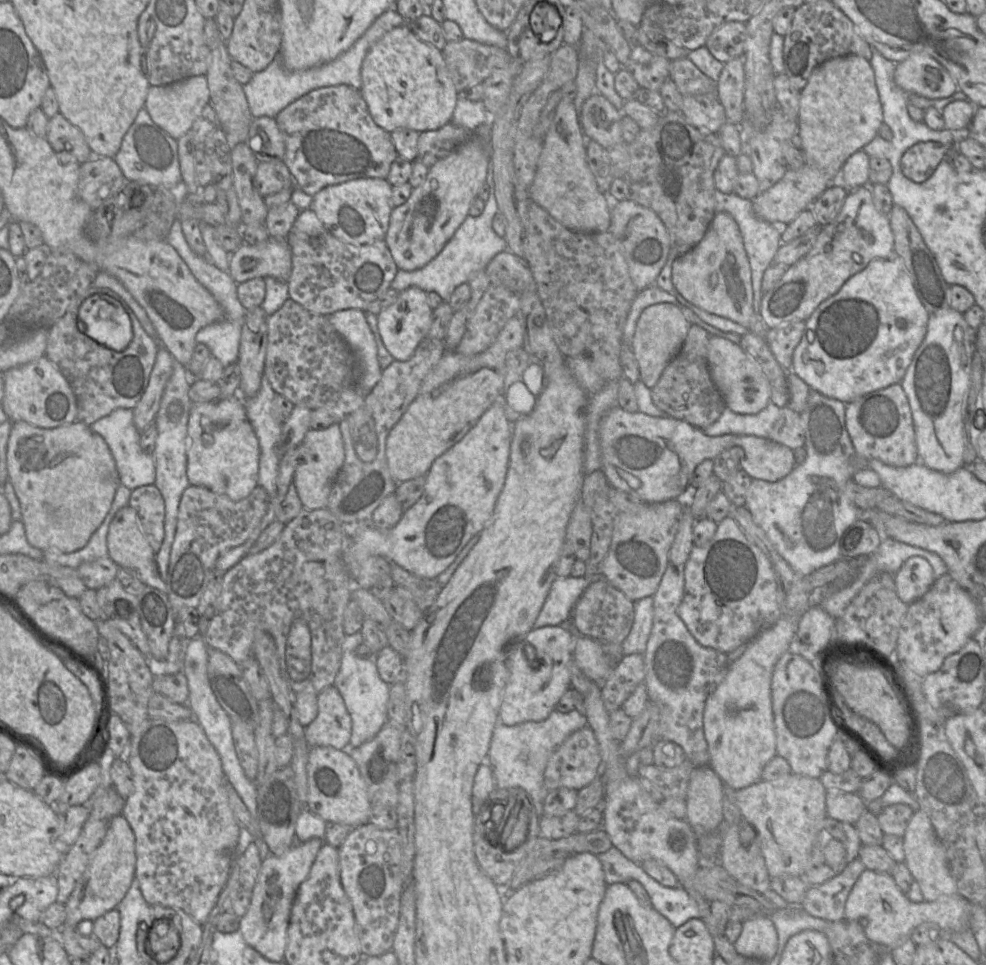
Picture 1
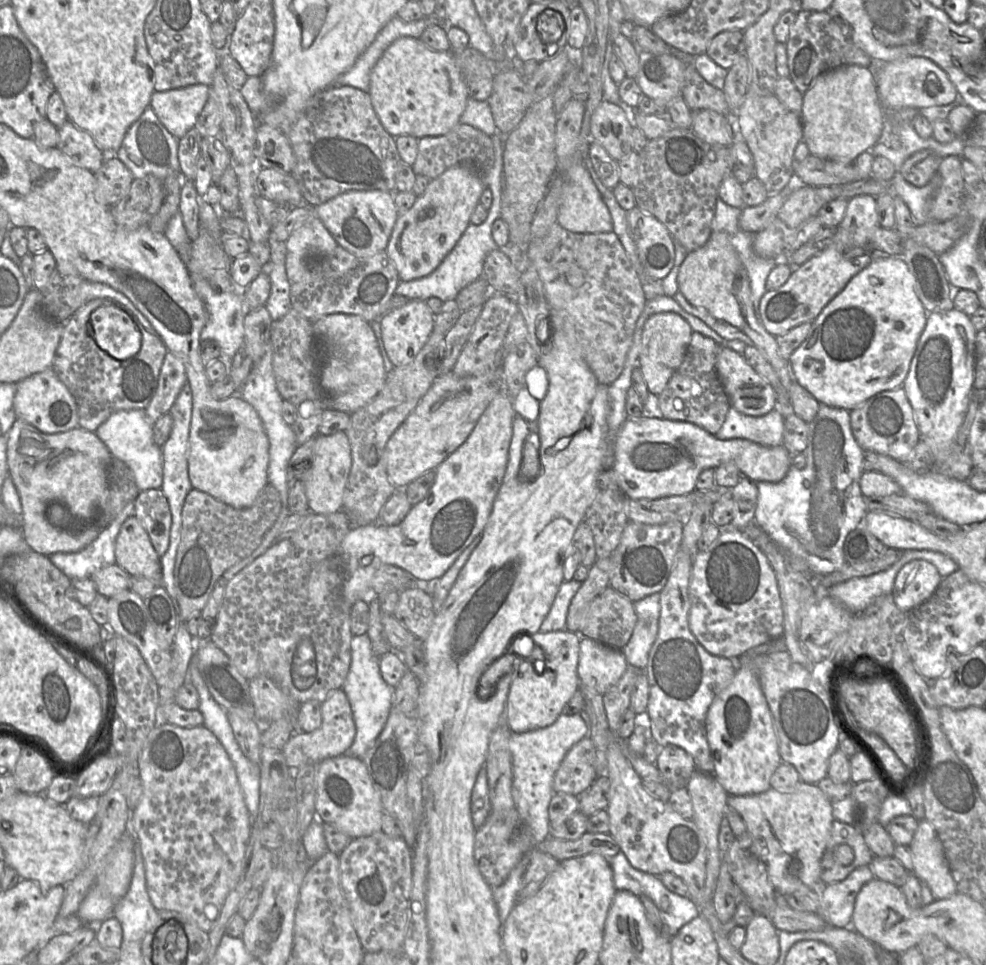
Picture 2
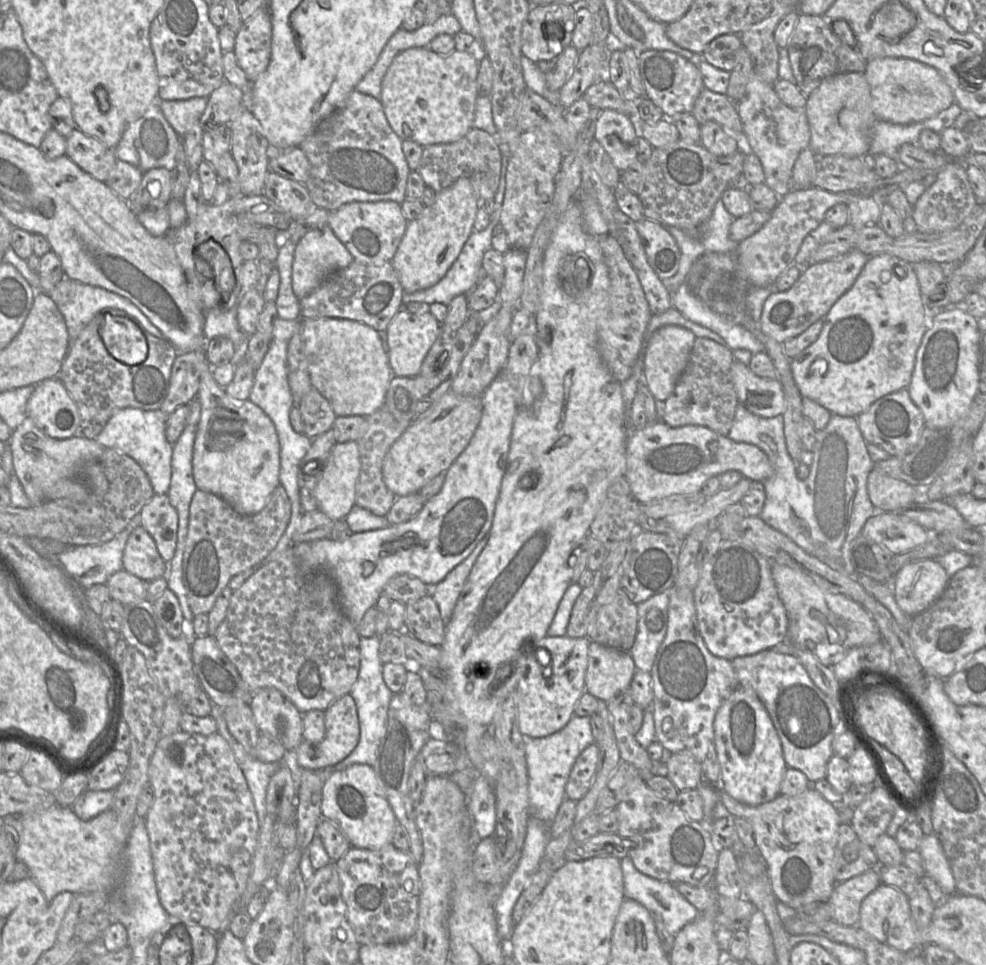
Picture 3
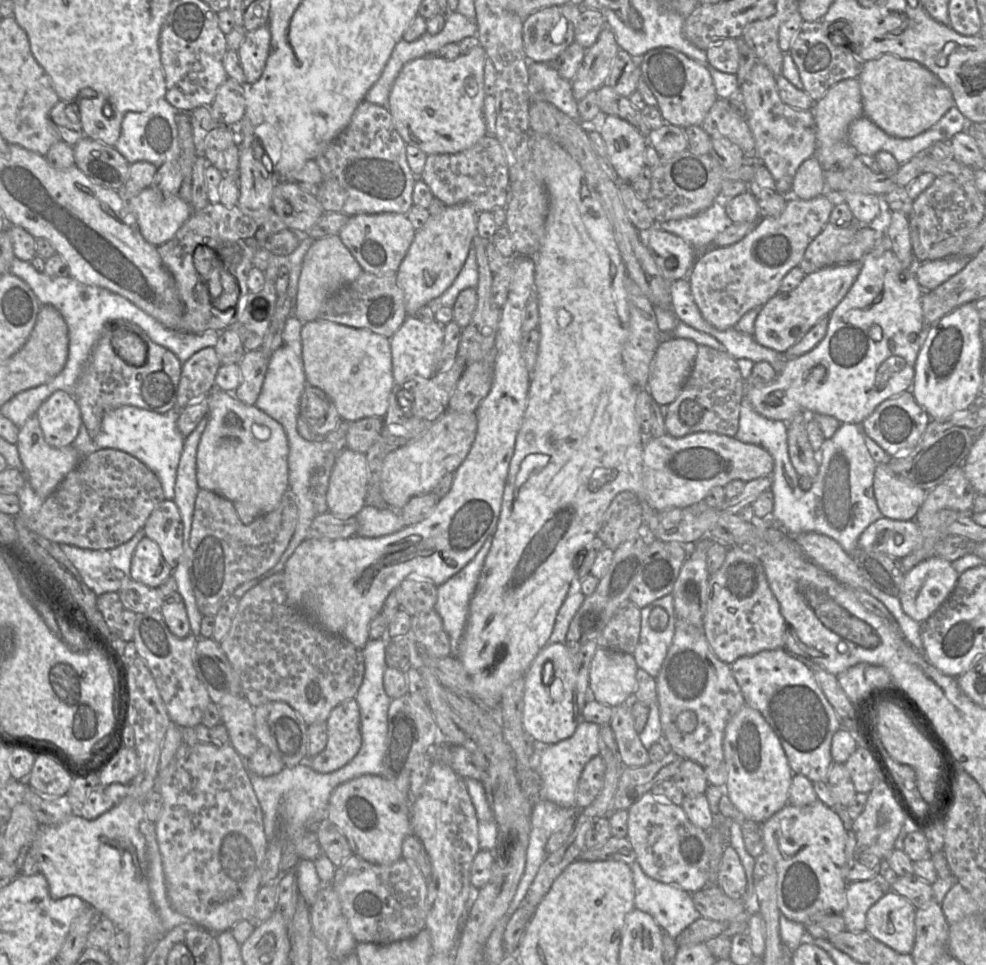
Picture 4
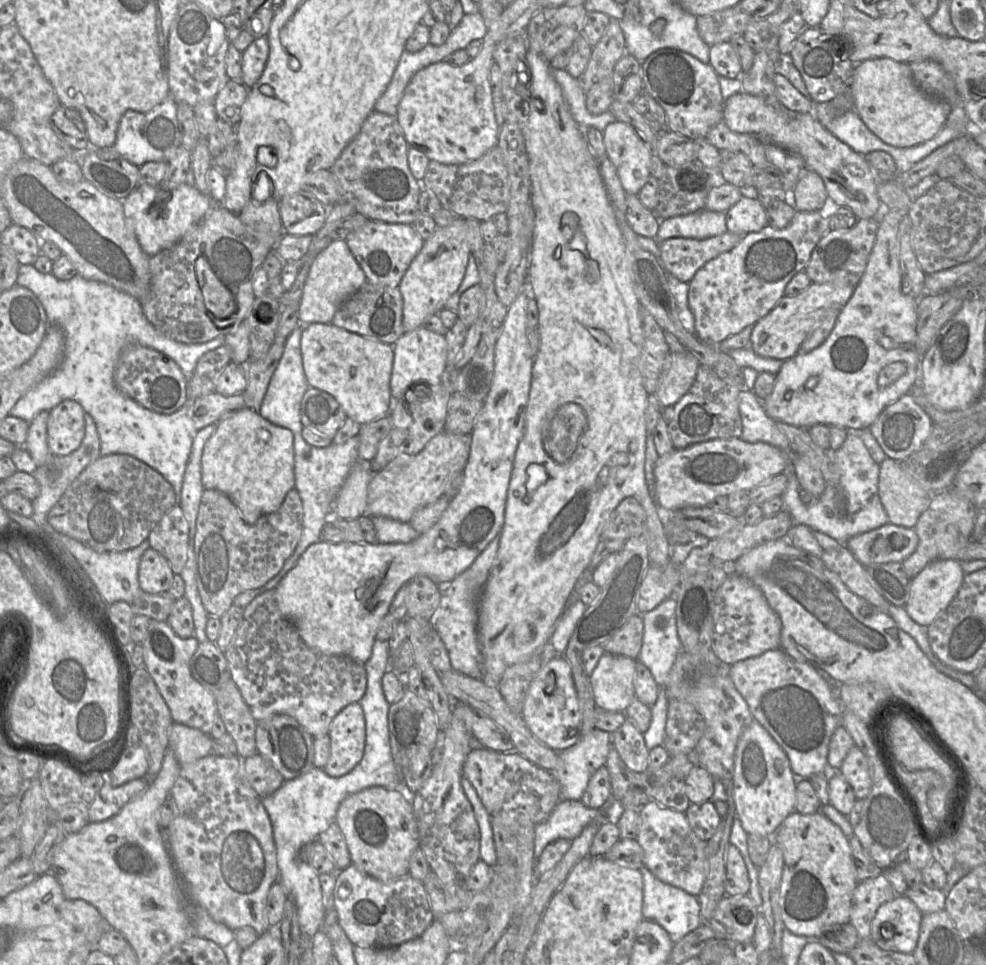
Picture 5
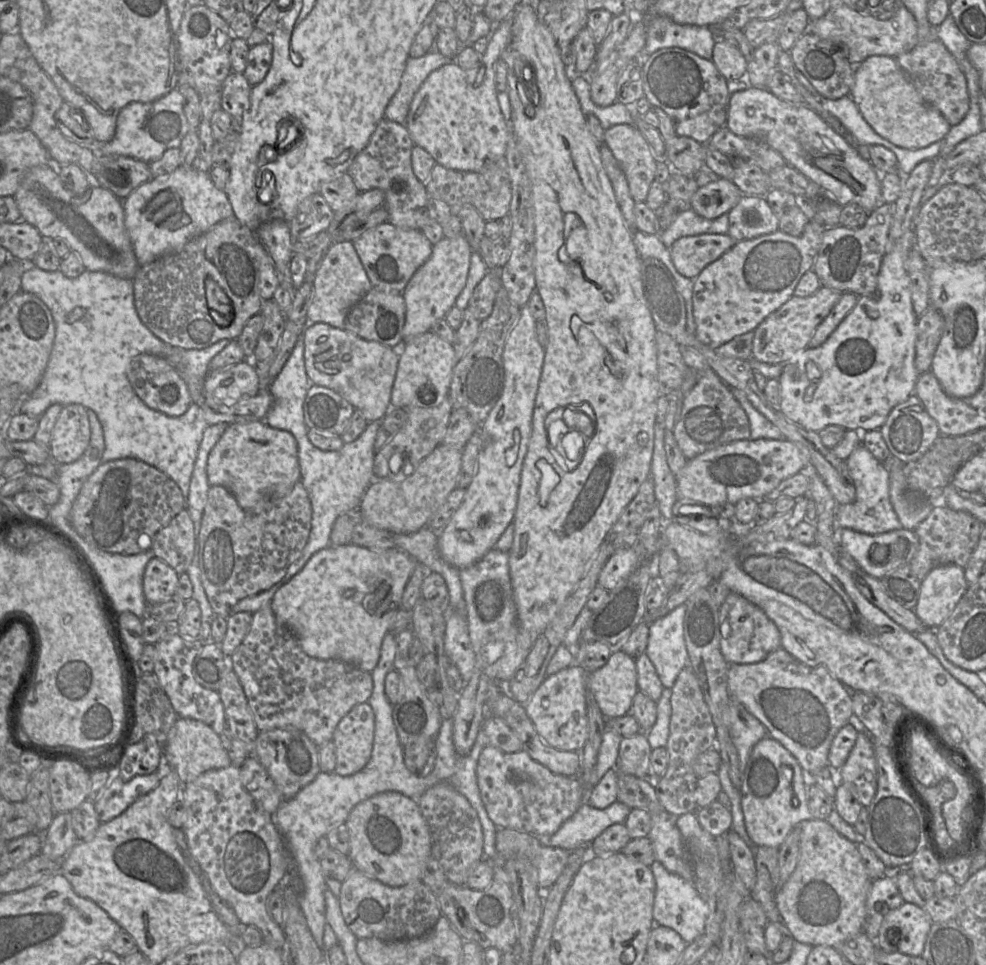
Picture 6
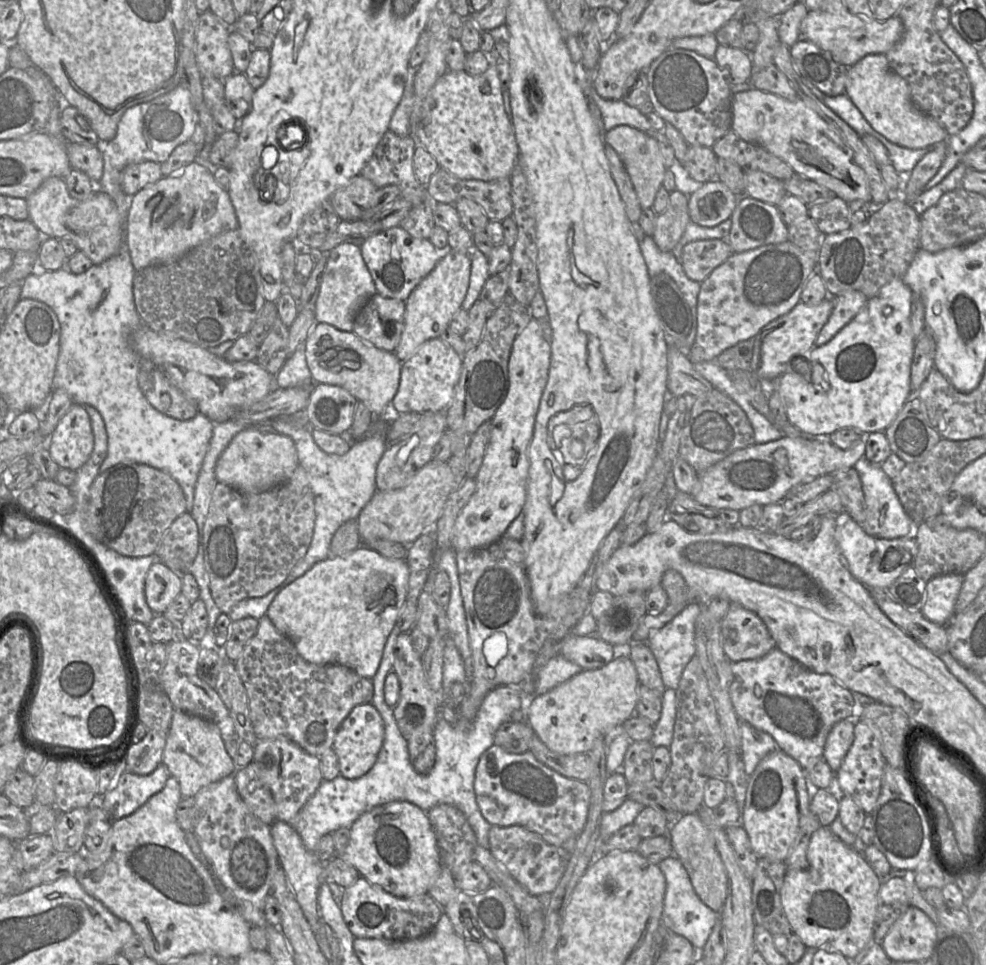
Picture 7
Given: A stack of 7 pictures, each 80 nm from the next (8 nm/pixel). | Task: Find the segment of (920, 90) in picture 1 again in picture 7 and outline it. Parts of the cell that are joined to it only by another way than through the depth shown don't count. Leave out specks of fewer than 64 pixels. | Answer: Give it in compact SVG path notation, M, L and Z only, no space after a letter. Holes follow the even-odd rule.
M885 54L867 55L852 67L848 67L845 94L872 128L894 144L921 149L944 143L949 136L935 119L914 105L907 81L893 71Z

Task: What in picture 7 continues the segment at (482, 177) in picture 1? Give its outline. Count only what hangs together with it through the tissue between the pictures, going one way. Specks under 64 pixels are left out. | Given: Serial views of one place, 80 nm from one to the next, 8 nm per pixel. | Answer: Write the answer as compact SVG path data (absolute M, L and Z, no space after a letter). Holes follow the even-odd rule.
M450 249L413 289L405 301L404 328L394 351L401 362L412 356L424 342L439 338L446 330L453 316L462 308L468 291L470 271L470 255Z

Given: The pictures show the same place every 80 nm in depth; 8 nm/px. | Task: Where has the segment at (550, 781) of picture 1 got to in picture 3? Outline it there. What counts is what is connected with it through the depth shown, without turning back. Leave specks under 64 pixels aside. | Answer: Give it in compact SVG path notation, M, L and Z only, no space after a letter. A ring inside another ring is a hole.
M597 744L587 746L575 760L565 785L566 798L579 801L588 792L597 769L599 750Z

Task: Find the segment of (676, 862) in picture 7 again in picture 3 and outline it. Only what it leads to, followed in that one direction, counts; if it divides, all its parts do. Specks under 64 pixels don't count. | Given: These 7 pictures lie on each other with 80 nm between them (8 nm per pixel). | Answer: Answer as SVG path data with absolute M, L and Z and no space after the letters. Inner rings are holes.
M630 857L620 859L623 874L623 892L627 899L642 904L651 914L659 916L666 930L675 936L686 924L695 920L700 912L683 897L674 884L651 878L636 869Z

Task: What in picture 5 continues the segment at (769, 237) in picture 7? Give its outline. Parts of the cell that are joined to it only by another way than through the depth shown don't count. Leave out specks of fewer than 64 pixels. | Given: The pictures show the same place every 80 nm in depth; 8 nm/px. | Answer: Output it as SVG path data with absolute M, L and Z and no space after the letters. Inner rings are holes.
M756 189L742 191L743 196L726 215L727 231L739 235L758 232L769 224L766 209L758 199Z

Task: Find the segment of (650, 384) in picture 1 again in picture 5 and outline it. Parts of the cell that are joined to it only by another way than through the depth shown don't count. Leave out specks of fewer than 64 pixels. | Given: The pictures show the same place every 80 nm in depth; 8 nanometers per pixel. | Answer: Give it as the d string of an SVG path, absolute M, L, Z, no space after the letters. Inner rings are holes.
M671 352L655 392L662 408L673 407L690 389L700 365L692 353Z

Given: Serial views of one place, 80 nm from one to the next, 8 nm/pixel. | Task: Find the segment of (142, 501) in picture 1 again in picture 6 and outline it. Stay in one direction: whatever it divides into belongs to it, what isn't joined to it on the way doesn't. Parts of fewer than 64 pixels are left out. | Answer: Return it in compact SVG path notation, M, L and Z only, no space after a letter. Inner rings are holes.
M182 509L154 537L151 548L155 557L163 560L177 574L186 573L194 556L194 523L188 510Z

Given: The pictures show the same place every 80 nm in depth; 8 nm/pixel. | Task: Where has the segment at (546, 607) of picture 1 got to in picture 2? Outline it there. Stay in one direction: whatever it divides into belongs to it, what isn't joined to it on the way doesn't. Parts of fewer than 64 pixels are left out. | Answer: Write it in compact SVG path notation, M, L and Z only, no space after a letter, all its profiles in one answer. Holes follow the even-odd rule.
M572 579L560 585L552 606L543 620L540 631L559 631L566 628L570 603L581 587L582 582Z

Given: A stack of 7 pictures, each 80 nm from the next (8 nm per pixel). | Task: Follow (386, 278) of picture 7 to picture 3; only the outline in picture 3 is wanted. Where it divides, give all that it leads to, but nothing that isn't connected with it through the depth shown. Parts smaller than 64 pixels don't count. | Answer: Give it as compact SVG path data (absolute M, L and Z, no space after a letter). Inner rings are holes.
M391 200L355 201L332 210L328 225L356 261L376 266L391 262L405 234L408 220L399 203Z

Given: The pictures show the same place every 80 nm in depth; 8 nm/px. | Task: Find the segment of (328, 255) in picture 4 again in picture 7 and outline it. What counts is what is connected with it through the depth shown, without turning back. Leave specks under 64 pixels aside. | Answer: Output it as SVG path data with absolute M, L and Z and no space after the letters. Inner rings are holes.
M350 242L341 243L329 252L322 274L320 291L314 306L316 322L330 324L341 331L353 332L354 319L357 313L376 293L360 246Z

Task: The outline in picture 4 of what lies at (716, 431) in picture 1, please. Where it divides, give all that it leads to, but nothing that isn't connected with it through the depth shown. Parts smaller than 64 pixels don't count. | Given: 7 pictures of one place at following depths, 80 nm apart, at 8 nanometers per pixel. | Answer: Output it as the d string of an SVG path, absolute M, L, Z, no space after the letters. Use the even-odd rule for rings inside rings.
M744 396L740 404L739 427L735 438L743 443L760 446L763 440L783 438L783 430L787 430L787 423L780 420L768 419L756 412Z

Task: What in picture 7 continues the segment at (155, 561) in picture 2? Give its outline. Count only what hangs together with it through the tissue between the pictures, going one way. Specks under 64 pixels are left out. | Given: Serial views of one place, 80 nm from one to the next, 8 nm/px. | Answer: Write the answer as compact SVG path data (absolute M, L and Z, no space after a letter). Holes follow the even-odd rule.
M162 561L149 568L145 579L145 598L155 614L163 614L171 602L181 594L182 581Z

